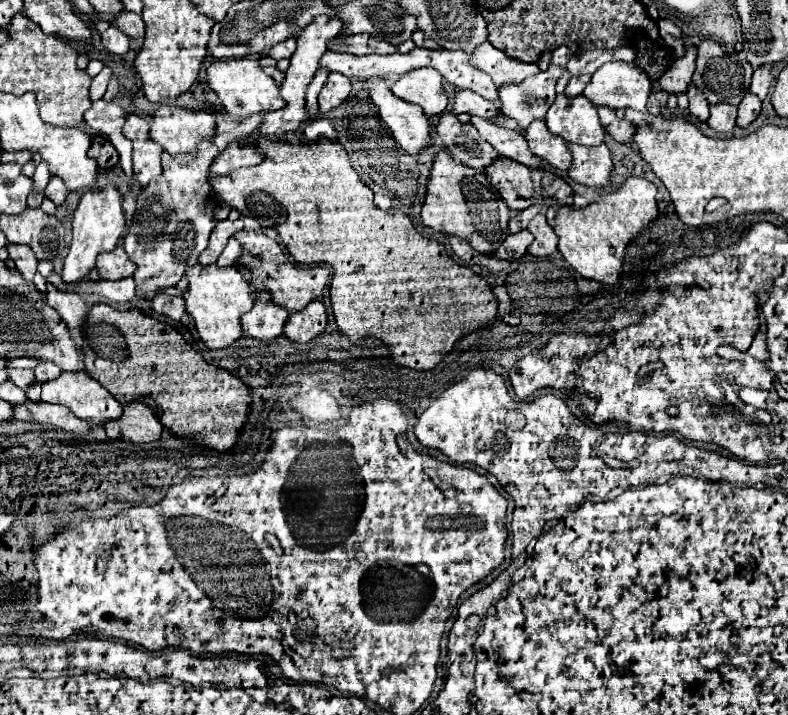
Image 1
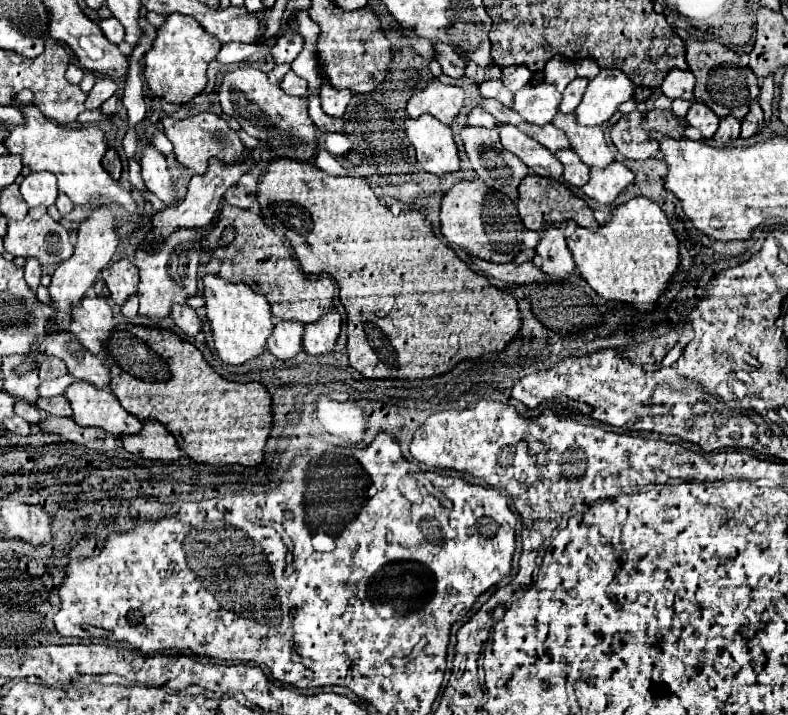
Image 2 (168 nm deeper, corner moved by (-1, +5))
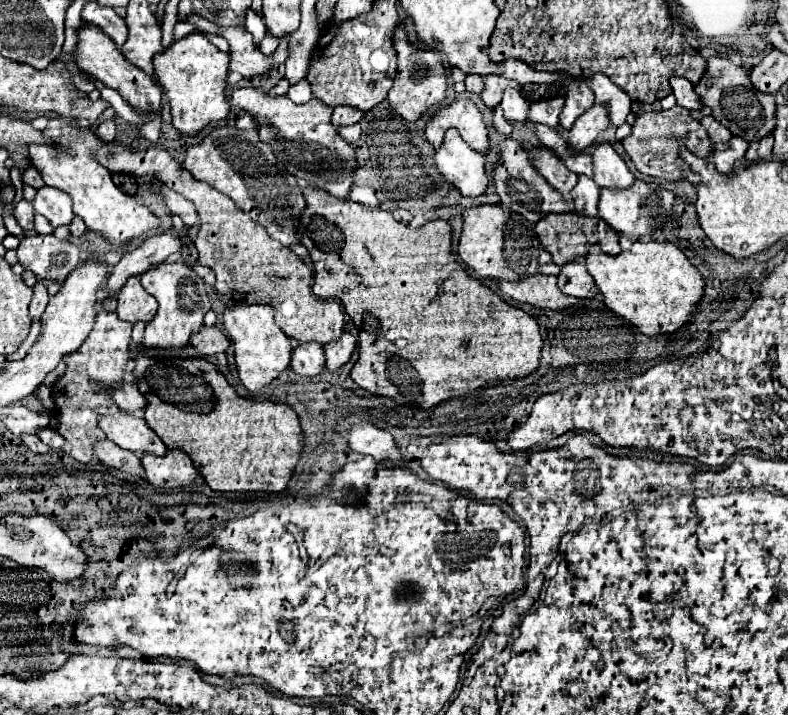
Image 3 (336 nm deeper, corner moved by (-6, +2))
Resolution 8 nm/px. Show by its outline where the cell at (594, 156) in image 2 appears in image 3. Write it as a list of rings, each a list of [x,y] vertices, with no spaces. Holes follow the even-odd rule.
[[[598,143],[594,157],[594,181],[598,187],[610,187],[610,189],[624,189],[634,183],[634,175],[628,171],[626,161],[614,151],[608,143]]]

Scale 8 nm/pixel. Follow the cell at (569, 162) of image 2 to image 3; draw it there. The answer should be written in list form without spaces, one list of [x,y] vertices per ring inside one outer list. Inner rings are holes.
[[[580,175],[576,187],[570,191],[570,197],[574,199],[574,209],[582,215],[588,217],[596,217],[598,213],[598,195],[600,195],[600,187],[590,179]]]

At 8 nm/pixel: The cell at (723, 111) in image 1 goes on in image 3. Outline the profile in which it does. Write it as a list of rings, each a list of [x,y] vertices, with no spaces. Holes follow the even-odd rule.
[[[732,137],[728,143],[716,143],[714,145],[714,155],[710,161],[720,169],[720,171],[730,171],[736,167],[738,161],[744,159],[744,153],[748,149],[746,139],[742,137]]]

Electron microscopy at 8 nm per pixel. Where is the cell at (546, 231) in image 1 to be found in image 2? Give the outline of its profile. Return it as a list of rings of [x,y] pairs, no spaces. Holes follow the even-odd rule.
[[[545,228],[533,256],[533,264],[559,280],[567,280],[575,272],[571,250],[567,248],[563,228]]]

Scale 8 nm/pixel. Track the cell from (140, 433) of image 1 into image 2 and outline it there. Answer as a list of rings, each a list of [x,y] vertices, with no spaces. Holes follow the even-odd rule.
[[[147,420],[143,422],[143,430],[137,436],[123,436],[123,448],[143,460],[157,460],[163,464],[173,464],[183,458],[183,450],[179,450],[177,440],[163,428],[163,424]]]

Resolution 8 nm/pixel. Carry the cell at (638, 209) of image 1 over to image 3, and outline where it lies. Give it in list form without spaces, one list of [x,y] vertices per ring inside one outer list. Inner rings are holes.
[[[634,241],[630,251],[618,255],[606,255],[600,247],[592,247],[586,255],[586,269],[594,277],[604,303],[650,337],[678,331],[704,295],[702,275],[670,241]]]

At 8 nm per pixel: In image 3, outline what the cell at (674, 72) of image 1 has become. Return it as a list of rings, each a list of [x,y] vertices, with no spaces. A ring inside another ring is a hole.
[[[672,77],[670,87],[672,87],[672,93],[676,95],[680,107],[684,107],[684,109],[700,109],[702,107],[698,95],[694,93],[694,85],[688,79]]]

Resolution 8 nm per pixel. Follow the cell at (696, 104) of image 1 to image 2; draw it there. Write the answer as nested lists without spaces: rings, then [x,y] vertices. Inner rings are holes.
[[[693,102],[693,106],[691,106],[691,110],[687,112],[685,120],[687,120],[689,126],[699,128],[705,140],[709,140],[709,138],[717,132],[717,126],[719,126],[719,118],[715,116],[715,112],[709,110],[709,108],[707,108],[705,104],[701,104],[701,102]]]

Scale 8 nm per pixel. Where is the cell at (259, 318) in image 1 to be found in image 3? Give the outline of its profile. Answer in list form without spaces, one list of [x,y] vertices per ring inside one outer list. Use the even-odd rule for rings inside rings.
[[[298,343],[290,357],[290,367],[304,377],[318,375],[324,369],[324,351],[318,343]]]

